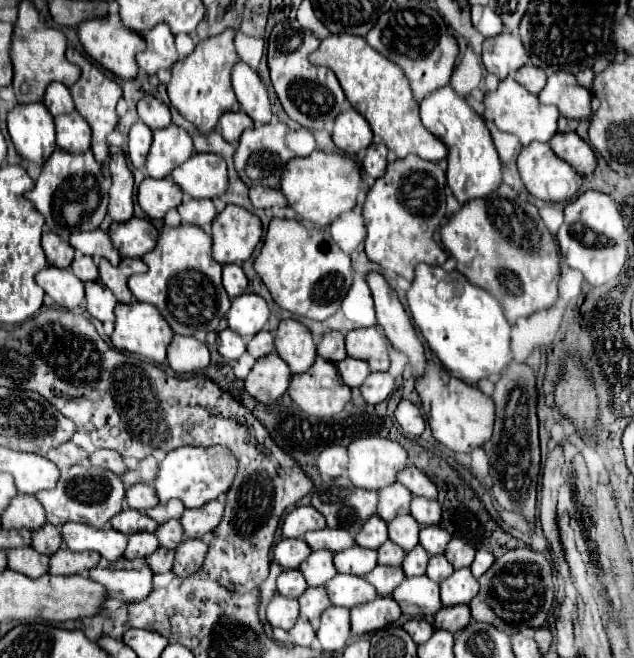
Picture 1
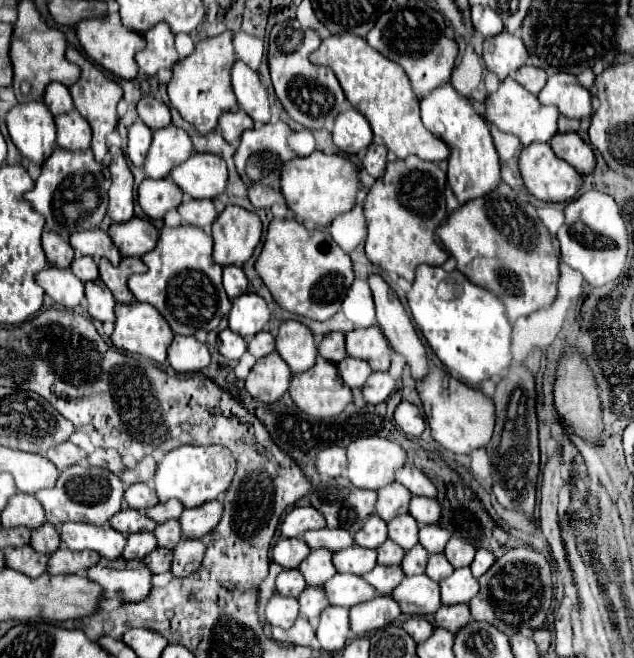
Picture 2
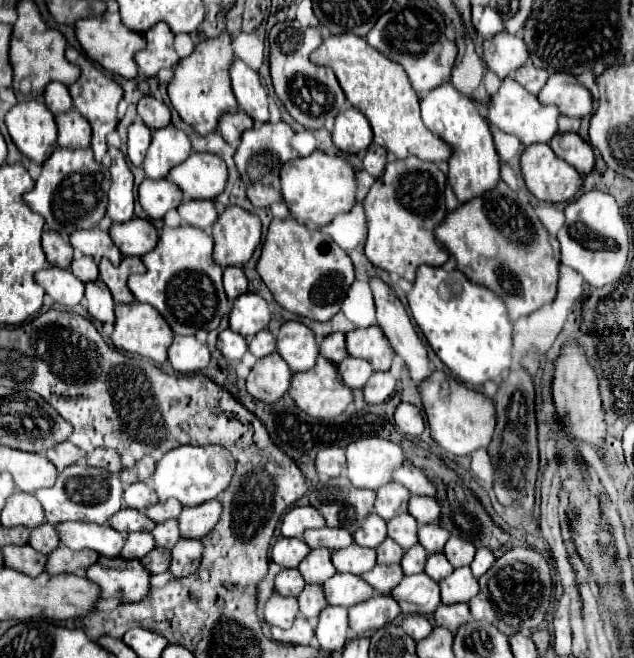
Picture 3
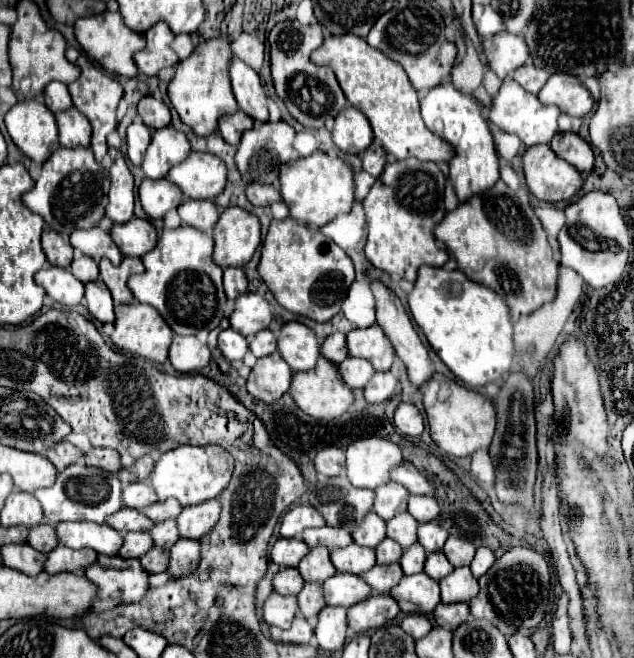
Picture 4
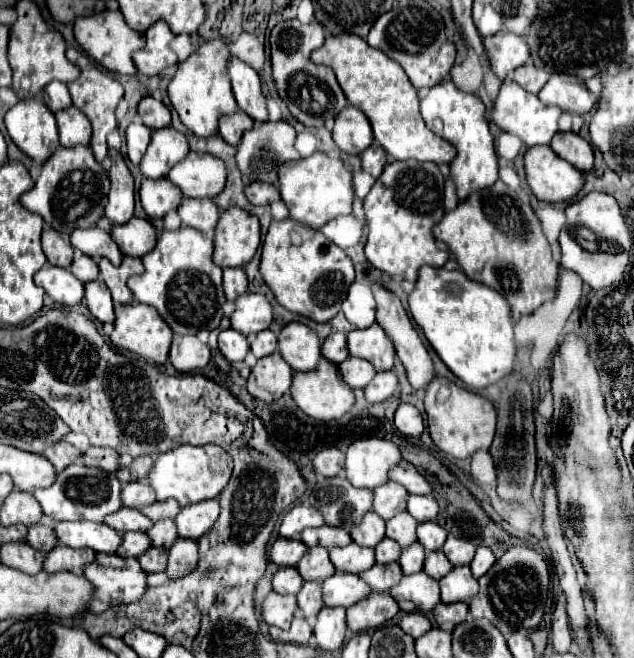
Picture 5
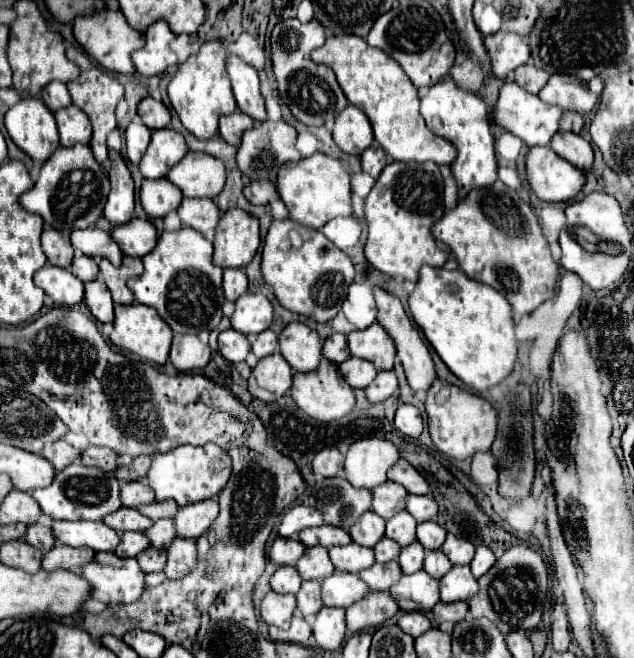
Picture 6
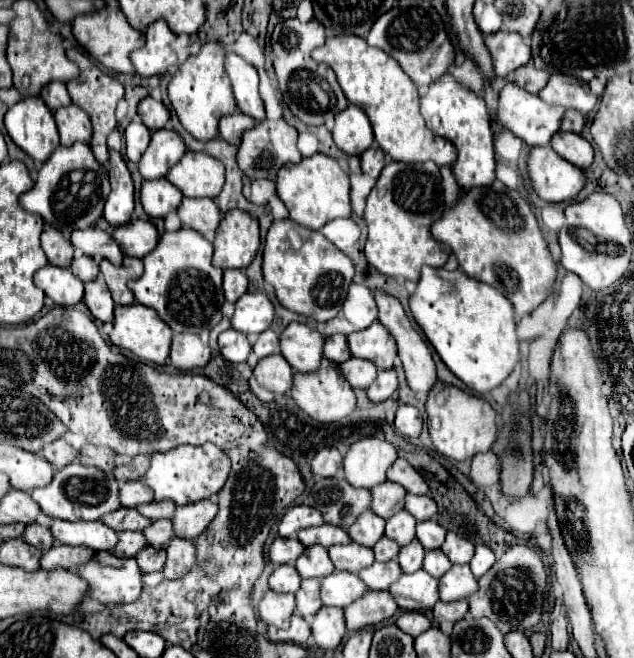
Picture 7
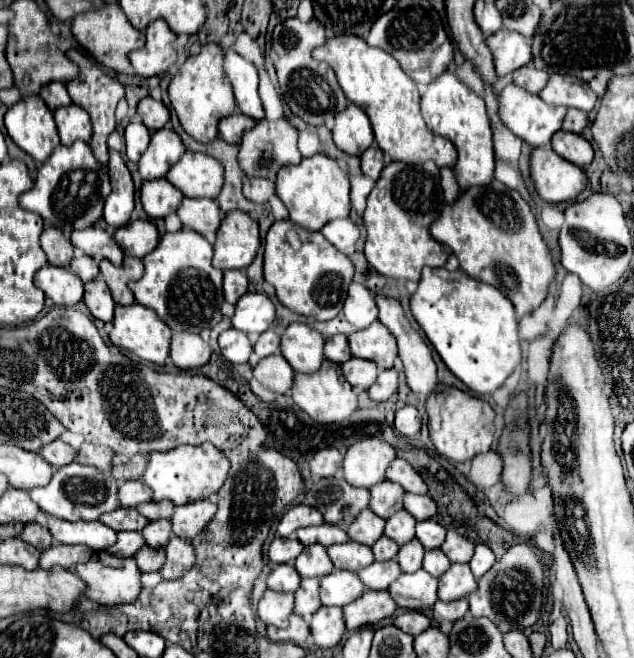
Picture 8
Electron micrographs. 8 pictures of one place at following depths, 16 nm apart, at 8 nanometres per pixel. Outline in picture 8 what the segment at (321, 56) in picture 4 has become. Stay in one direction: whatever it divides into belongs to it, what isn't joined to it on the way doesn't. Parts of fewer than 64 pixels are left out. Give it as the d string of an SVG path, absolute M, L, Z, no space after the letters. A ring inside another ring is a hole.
M334 36L324 46L316 48L312 56L334 68L346 98L368 114L376 142L386 156L408 164L424 164L434 160L438 168L454 168L458 160L454 144L448 138L440 138L428 130L420 114L420 94L416 82L410 80L410 76L388 52L368 46L366 40L358 36Z

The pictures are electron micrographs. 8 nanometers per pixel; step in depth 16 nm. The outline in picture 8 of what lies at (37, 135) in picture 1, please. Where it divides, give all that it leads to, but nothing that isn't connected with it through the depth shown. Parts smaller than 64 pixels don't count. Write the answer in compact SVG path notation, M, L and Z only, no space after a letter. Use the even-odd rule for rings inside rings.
M38 94L20 98L4 116L8 136L36 162L44 162L60 144L52 110Z

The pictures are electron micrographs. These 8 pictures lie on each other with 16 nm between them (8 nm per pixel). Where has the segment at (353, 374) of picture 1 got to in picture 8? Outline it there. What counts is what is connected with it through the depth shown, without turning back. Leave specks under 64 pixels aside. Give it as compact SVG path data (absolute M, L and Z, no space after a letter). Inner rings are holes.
M350 358L348 362L344 362L342 372L344 372L344 378L354 388L360 388L360 390L368 390L376 382L376 376L378 376L376 364L362 358Z

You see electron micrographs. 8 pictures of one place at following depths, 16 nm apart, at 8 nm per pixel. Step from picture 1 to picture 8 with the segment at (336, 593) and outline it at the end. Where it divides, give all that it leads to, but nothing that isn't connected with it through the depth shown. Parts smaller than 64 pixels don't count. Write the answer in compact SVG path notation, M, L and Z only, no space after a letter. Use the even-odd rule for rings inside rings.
M332 570L320 580L320 600L324 606L346 606L362 596L364 584L356 572Z

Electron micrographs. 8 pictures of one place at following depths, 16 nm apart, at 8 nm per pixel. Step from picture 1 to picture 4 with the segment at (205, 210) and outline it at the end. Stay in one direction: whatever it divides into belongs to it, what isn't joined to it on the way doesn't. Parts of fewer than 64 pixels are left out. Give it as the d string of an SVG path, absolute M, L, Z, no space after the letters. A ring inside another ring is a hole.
M186 198L180 204L178 214L182 218L182 224L198 228L198 230L202 230L206 234L212 234L212 228L216 226L216 222L220 218L214 200L192 200L192 198Z

